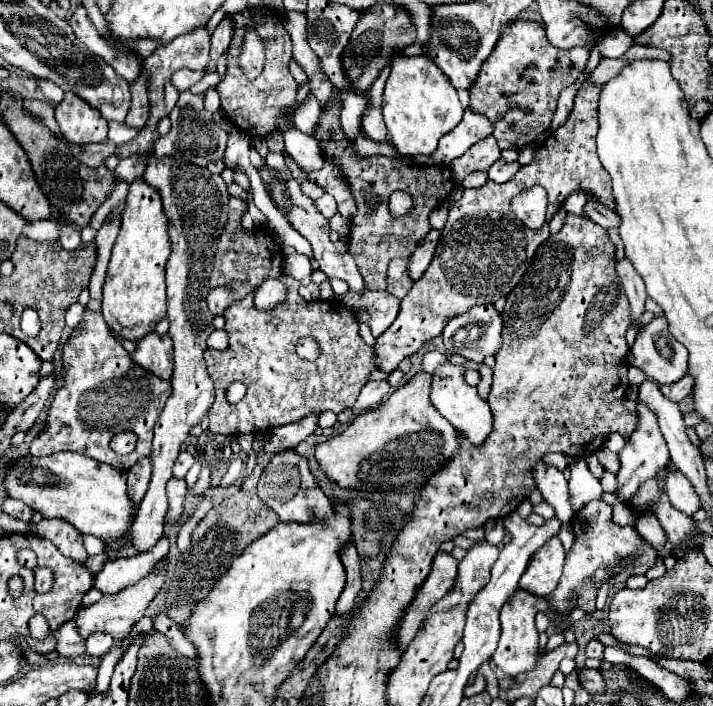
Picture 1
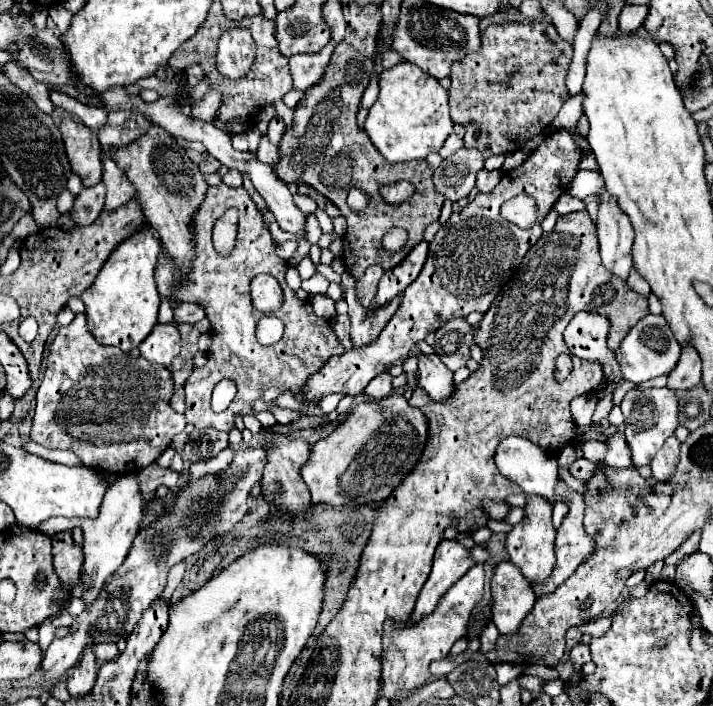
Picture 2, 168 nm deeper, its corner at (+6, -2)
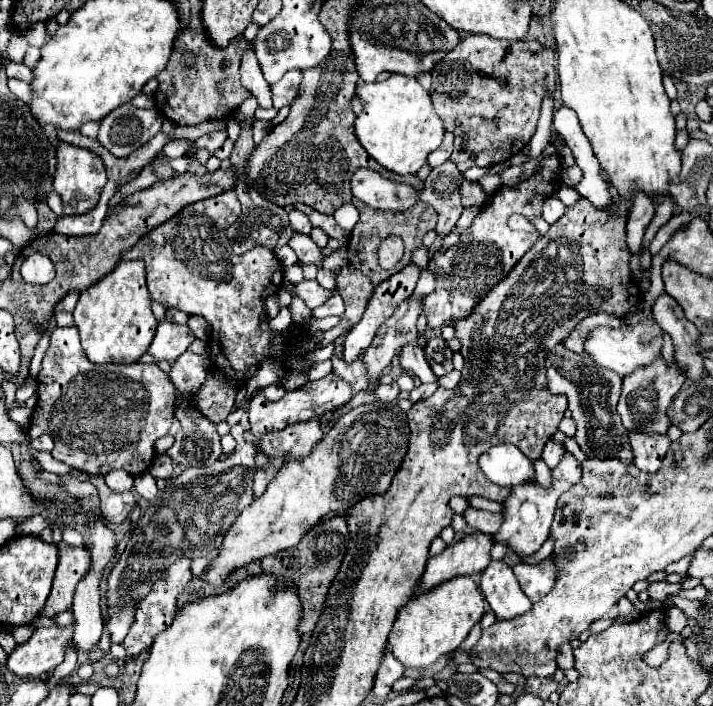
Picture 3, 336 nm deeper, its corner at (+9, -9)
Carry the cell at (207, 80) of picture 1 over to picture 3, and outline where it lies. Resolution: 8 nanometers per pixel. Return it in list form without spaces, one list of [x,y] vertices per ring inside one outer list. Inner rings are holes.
[[[10,62],[6,65],[5,72],[8,78],[24,80],[27,83],[31,83],[31,80],[33,79],[30,68],[23,63]]]

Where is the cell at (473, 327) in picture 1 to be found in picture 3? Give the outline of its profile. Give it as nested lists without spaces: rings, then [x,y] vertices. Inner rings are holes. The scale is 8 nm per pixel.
[[[442,335],[432,337],[426,345],[426,359],[438,377],[442,377],[454,369],[452,355],[454,355],[454,351],[446,345],[446,339]]]

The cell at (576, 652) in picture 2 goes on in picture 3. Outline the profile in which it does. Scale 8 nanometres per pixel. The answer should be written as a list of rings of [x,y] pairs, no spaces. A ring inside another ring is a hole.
[[[566,643],[566,645],[562,645],[560,649],[558,649],[558,657],[556,657],[556,661],[558,661],[558,667],[560,669],[572,669],[574,667],[574,653],[572,653],[572,647]]]

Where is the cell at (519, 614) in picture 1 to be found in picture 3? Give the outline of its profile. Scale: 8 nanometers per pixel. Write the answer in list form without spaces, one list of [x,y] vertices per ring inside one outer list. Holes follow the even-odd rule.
[[[492,561],[480,577],[480,589],[490,603],[496,619],[512,619],[532,609],[532,601],[520,589],[512,567],[504,561]]]

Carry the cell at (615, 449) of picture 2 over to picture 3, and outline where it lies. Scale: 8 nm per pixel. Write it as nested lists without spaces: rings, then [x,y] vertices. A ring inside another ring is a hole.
[[[556,345],[546,355],[548,389],[564,393],[568,397],[568,409],[578,425],[576,441],[590,459],[618,459],[632,465],[632,447],[628,445],[628,431],[620,423],[616,413],[616,403],[620,397],[622,377],[610,369],[600,369],[600,365],[586,361],[584,357],[568,351],[564,345]]]

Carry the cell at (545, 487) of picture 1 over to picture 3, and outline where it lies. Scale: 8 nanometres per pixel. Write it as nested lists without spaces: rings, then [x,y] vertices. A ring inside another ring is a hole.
[[[494,445],[480,457],[484,475],[500,487],[516,487],[536,479],[534,461],[526,457],[516,445]]]

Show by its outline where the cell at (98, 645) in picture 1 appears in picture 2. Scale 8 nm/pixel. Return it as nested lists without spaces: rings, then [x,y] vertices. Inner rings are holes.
[[[107,642],[107,644],[97,644],[97,646],[95,646],[95,654],[97,654],[99,660],[109,662],[109,660],[115,660],[115,658],[117,658],[119,650],[117,650],[115,644],[109,644],[109,642]]]

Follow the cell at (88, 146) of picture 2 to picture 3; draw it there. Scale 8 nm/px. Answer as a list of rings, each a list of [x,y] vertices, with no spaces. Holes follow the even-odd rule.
[[[60,141],[56,155],[58,155],[58,167],[56,167],[56,175],[54,175],[54,189],[60,193],[60,197],[64,201],[64,213],[78,215],[78,213],[90,211],[92,205],[98,203],[100,191],[108,181],[102,159],[98,155],[94,155],[92,151],[82,151],[80,147],[64,143],[64,141]]]

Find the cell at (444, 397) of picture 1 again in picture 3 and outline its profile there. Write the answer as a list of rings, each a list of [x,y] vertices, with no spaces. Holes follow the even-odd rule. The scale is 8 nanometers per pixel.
[[[410,343],[402,349],[400,365],[406,373],[416,373],[422,383],[438,383],[438,377],[432,373],[428,361],[424,359],[424,351],[416,343]]]

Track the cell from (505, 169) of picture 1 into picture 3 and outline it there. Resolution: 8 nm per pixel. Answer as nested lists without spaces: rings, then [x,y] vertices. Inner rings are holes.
[[[466,181],[460,187],[460,195],[462,195],[462,205],[464,207],[478,207],[484,205],[488,199],[488,193],[482,189],[482,185],[478,181]]]

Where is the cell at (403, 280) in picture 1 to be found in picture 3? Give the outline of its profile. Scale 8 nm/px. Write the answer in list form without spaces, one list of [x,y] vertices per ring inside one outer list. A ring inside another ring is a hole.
[[[342,267],[336,277],[338,291],[340,291],[344,305],[346,305],[344,315],[352,325],[356,325],[366,311],[368,299],[374,291],[374,287],[370,283],[372,281],[364,273],[356,271],[354,267]]]

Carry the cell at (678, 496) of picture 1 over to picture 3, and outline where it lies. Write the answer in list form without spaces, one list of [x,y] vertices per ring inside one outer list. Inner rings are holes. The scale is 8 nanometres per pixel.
[[[644,433],[642,437],[630,437],[634,451],[634,465],[646,473],[658,473],[672,441],[666,435]]]

